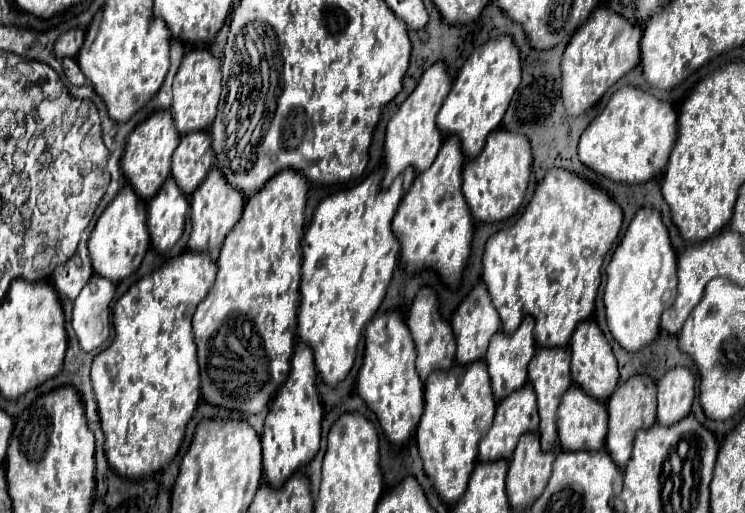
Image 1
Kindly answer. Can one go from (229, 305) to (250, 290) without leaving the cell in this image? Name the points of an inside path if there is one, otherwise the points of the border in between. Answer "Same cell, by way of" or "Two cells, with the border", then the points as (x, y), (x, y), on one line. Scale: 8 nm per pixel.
Same cell, by way of (239, 301)

